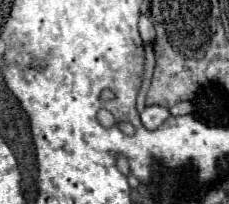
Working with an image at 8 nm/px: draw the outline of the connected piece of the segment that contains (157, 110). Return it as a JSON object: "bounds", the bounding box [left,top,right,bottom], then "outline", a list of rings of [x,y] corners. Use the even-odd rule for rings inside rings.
{"bounds":[142,106,168,130],"outline":[[[148,106],[144,112],[142,112],[142,124],[144,128],[148,130],[156,130],[166,118],[168,118],[168,110],[162,108],[162,106]]]}

